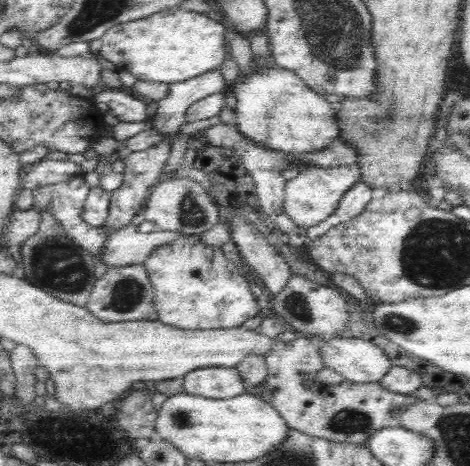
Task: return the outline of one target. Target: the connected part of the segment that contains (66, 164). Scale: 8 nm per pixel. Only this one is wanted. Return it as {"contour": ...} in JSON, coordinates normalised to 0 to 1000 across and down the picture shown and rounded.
{"contour":[[[149,339],[140,343],[96,343],[62,354],[45,382],[47,406],[72,410],[85,399],[134,391],[172,373],[172,356]]]}

